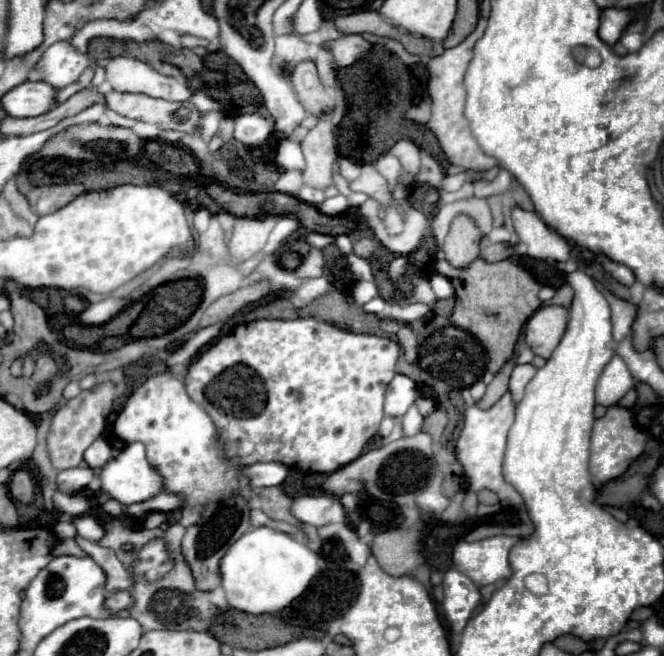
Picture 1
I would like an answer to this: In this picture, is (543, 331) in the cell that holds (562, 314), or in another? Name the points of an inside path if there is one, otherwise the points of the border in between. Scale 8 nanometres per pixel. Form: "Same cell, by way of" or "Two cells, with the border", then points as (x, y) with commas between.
Same cell, by way of (552, 324)

